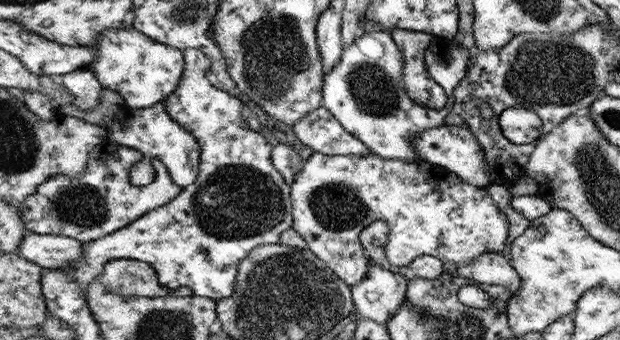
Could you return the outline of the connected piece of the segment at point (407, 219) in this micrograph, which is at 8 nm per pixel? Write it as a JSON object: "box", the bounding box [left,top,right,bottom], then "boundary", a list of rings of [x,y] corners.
{"box":[292,152,509,285],"boundary":[[[314,152],[312,156],[309,156],[305,160],[302,169],[298,175],[295,175],[292,186],[292,198],[294,216],[296,222],[292,228],[303,237],[306,242],[306,248],[320,257],[321,260],[333,269],[333,272],[337,273],[347,284],[354,285],[359,282],[363,282],[363,279],[367,278],[370,260],[367,256],[367,251],[360,243],[360,232],[371,223],[375,223],[377,220],[387,220],[390,225],[391,234],[388,235],[389,243],[387,244],[387,256],[388,260],[392,262],[396,267],[406,267],[411,264],[415,258],[423,255],[430,255],[439,258],[442,262],[451,262],[451,264],[473,264],[475,260],[480,259],[484,254],[501,254],[507,242],[507,234],[509,223],[507,221],[507,215],[504,211],[501,211],[499,207],[488,196],[488,192],[483,187],[477,187],[476,185],[468,184],[467,181],[463,181],[456,173],[451,172],[449,169],[441,166],[429,163],[407,164],[403,160],[385,160],[372,153],[371,156],[326,156],[324,153]]]}

